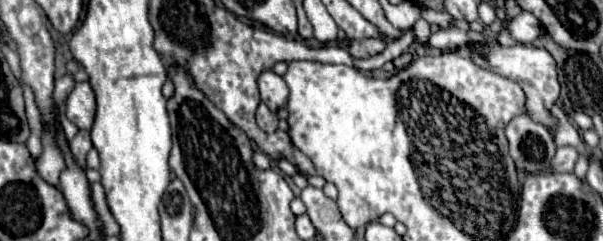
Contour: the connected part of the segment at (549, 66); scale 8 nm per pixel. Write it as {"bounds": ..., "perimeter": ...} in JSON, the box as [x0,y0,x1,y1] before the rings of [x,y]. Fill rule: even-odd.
{"bounds":[457,42,560,130],"perimeter":[[[485,42],[485,54],[487,54],[487,60],[483,60],[479,54],[475,54],[471,50],[471,46],[459,46],[457,48],[457,54],[459,56],[467,56],[467,58],[473,58],[479,66],[491,70],[491,72],[497,72],[505,78],[515,78],[519,82],[519,86],[523,88],[525,96],[527,96],[527,110],[529,110],[529,116],[543,124],[543,126],[549,126],[555,130],[555,118],[549,114],[549,108],[555,104],[555,100],[560,95],[560,83],[557,80],[557,64],[553,60],[553,56],[543,50],[543,48],[535,48],[535,46],[525,46],[525,44],[515,44],[511,48],[505,48],[505,46],[499,46],[497,42]]]}

